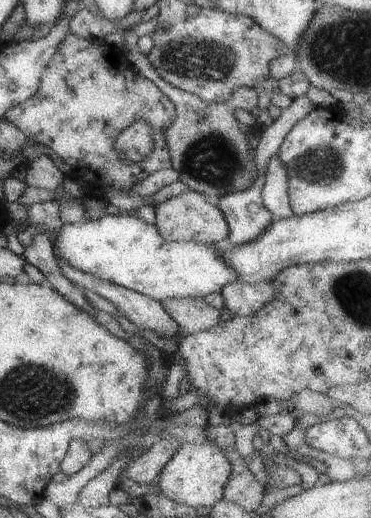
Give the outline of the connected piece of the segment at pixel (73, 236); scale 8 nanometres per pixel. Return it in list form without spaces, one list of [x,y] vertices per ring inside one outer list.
[[[112,210],[98,219],[62,224],[56,241],[52,243],[52,251],[53,254],[57,253],[59,260],[65,260],[69,268],[77,268],[89,276],[128,288],[156,301],[203,298],[211,292],[219,293],[224,284],[237,279],[233,268],[221,260],[216,247],[191,241],[162,241],[152,224]]]

